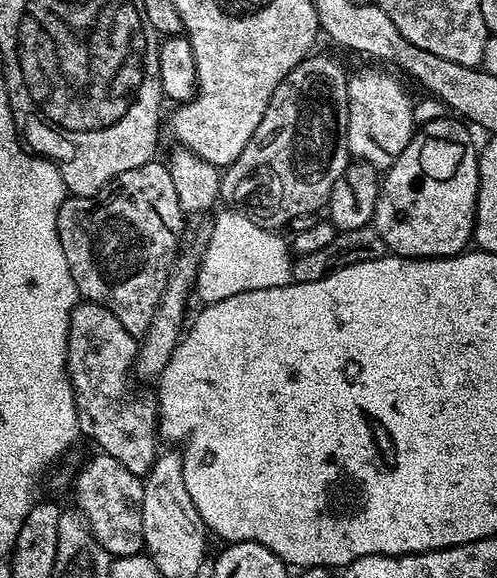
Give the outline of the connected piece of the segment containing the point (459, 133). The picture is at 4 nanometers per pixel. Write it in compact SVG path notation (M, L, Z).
M453 116L426 122L414 133L395 164L384 171L372 225L394 255L451 258L473 242L481 173L477 163L479 146L473 143L468 129L464 121Z

